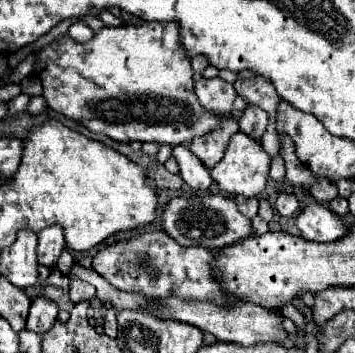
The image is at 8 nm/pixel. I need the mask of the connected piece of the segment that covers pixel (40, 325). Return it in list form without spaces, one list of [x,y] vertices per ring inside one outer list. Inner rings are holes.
[[[45,296],[33,298],[29,316],[27,316],[27,330],[37,332],[37,334],[47,332],[57,322],[57,314],[59,314],[59,308],[53,300],[49,300]]]

